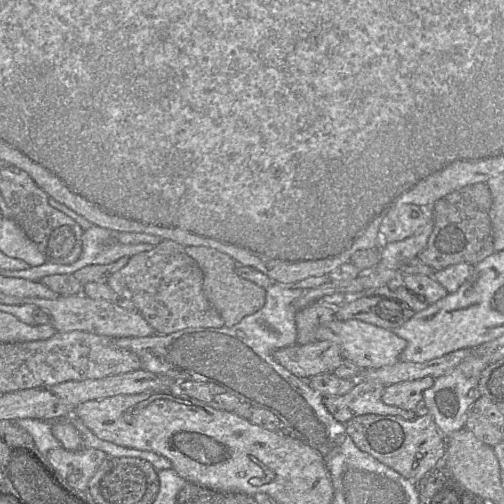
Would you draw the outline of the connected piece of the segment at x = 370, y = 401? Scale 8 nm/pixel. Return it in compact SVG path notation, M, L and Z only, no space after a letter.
M356 380L347 394L324 396L323 401L332 416L343 424L356 416L365 414L396 415L406 420L412 420L418 416L414 411L385 404L382 401L384 387L374 381Z

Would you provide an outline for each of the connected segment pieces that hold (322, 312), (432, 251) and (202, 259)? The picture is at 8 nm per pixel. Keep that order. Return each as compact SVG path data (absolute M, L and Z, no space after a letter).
M313 303L297 311L296 344L305 345L316 341L318 328L335 319L336 308Z
M475 183L465 186L436 201L431 207L434 224L433 231L429 237L426 248L417 255L417 258L437 272L460 263L475 266L486 257L493 254L495 251L490 219L491 206L492 196L486 183Z
M187 246L184 249L201 269L204 294L224 320L225 327L233 327L245 316L254 314L264 306L266 290L237 275L236 262L229 255L203 246Z

